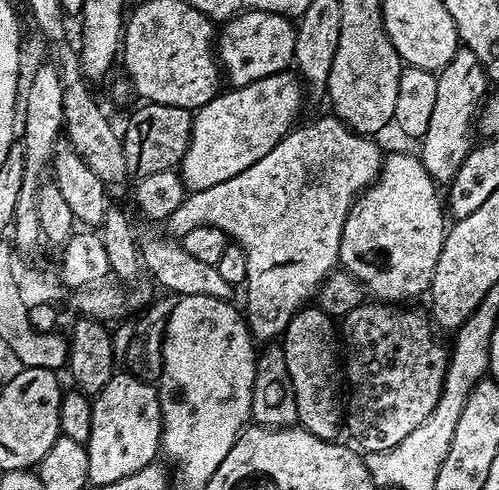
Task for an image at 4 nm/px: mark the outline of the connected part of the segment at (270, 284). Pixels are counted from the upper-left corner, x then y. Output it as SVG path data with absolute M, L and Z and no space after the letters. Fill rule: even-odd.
M335 117L316 119L305 127L299 127L289 131L274 145L274 149L270 149L270 153L266 153L266 157L242 169L242 173L226 181L218 181L218 185L210 185L210 189L185 194L182 205L178 205L178 209L174 209L166 220L169 236L182 237L190 233L192 227L214 225L225 231L229 240L239 243L245 251L248 262L246 322L256 341L272 341L283 336L288 322L315 296L325 277L332 274L340 257L340 238L348 211L380 172L382 150L375 138L357 135ZM310 231L314 231L312 235L316 235L318 241L308 249L306 245L300 245L300 239L306 239Z

